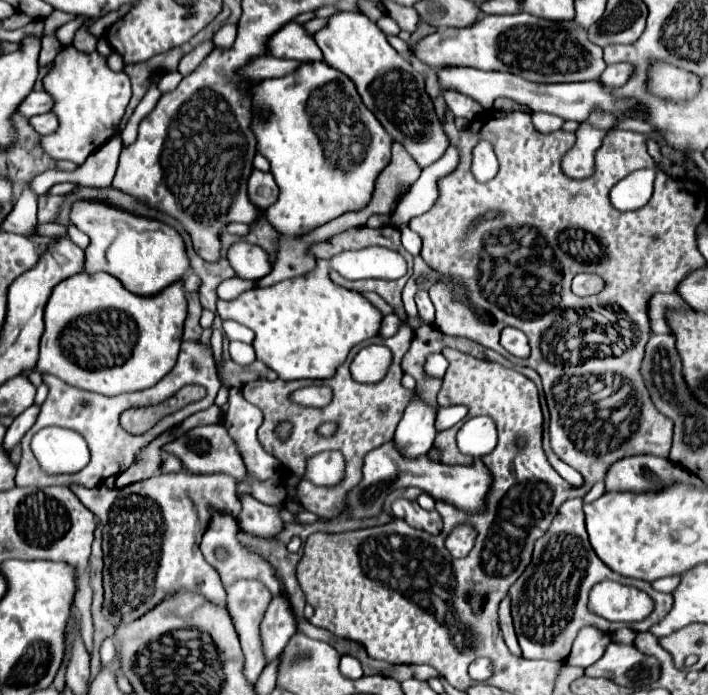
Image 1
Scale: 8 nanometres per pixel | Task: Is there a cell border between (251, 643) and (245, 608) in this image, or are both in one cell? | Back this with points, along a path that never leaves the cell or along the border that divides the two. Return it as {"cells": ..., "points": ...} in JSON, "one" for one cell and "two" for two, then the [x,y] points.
{"cells":"one","points":[[247,626]]}

